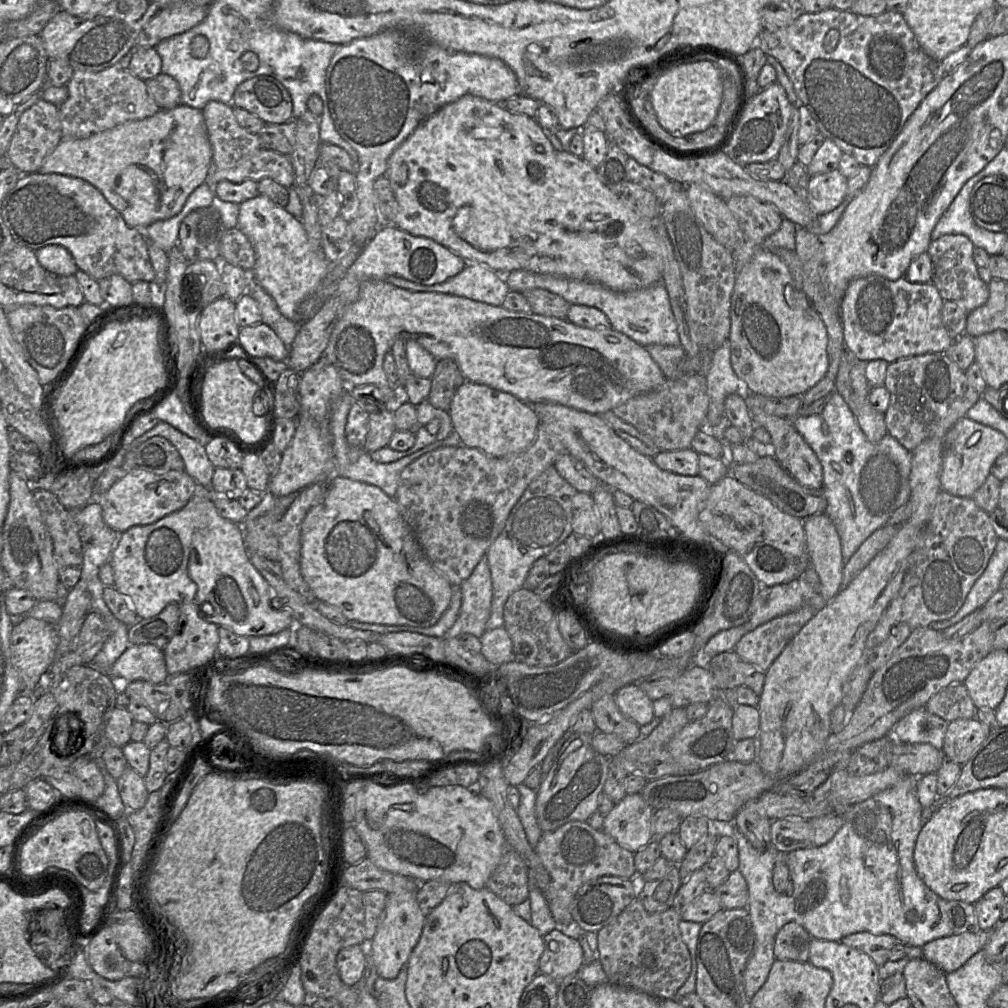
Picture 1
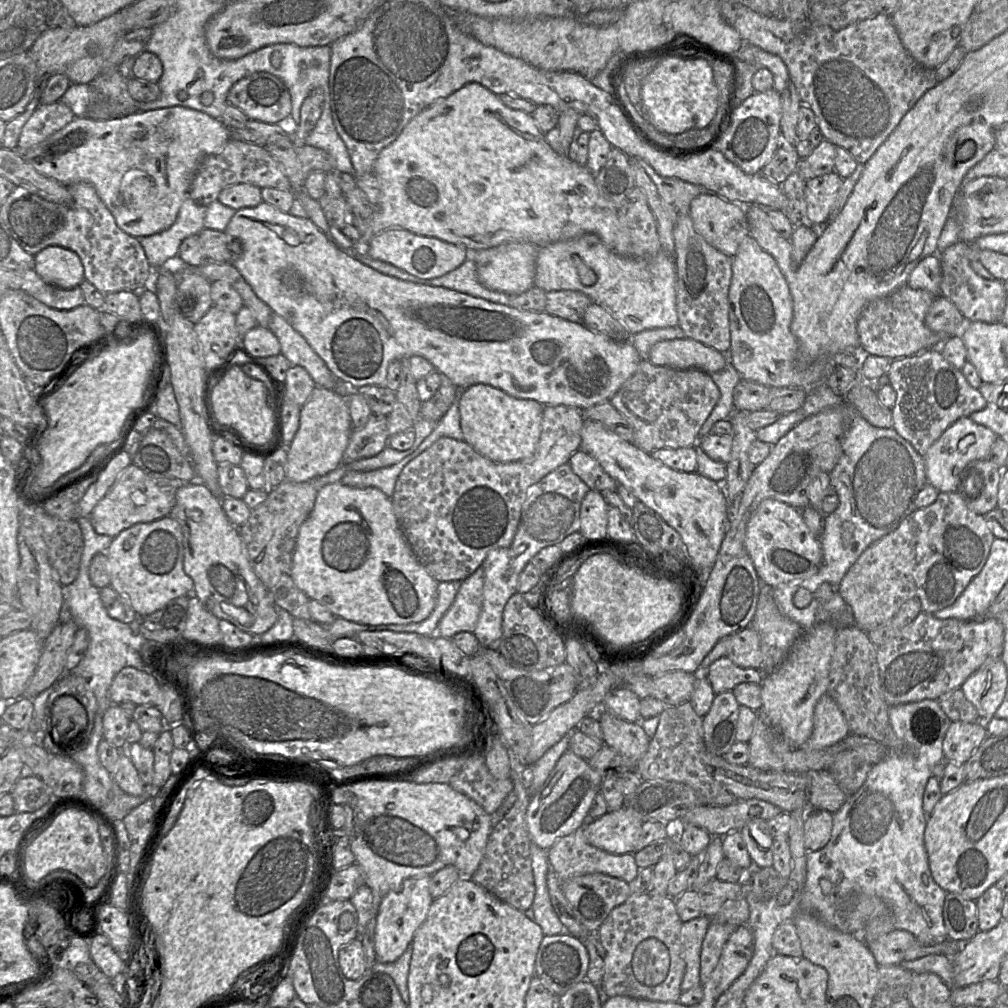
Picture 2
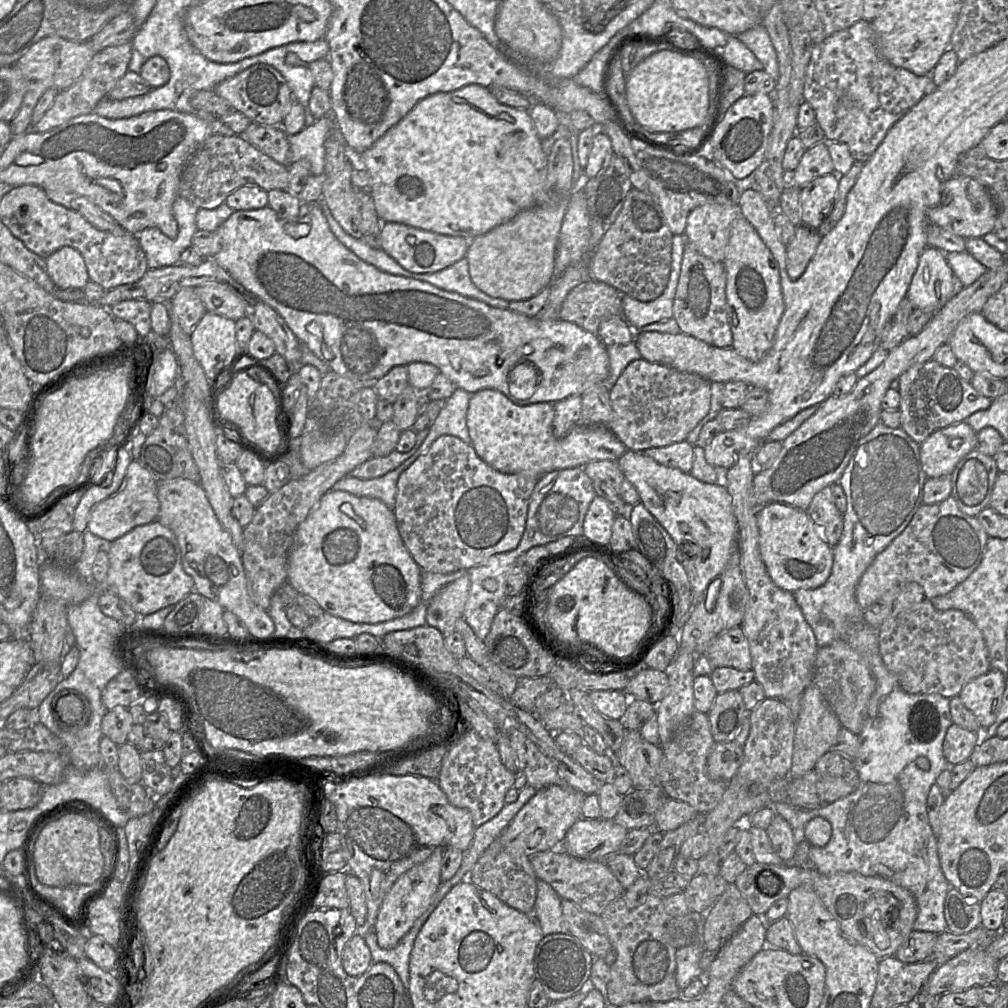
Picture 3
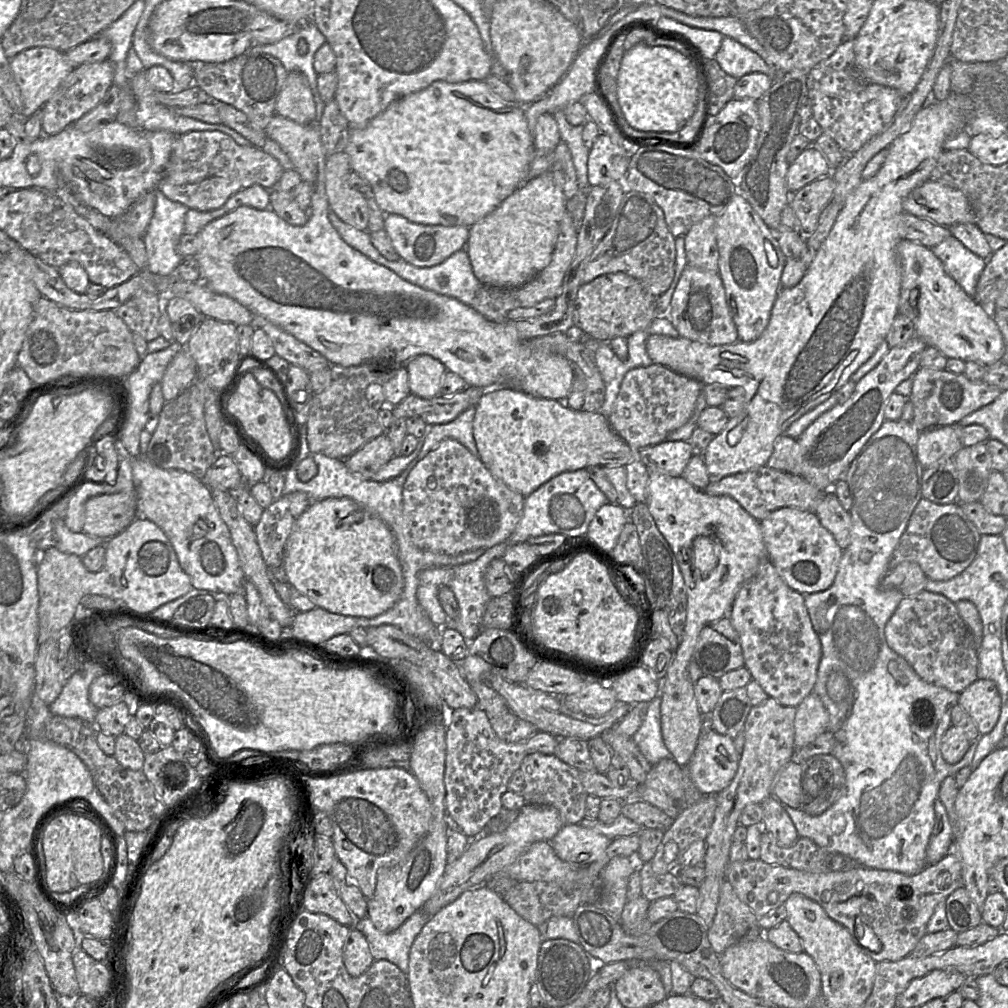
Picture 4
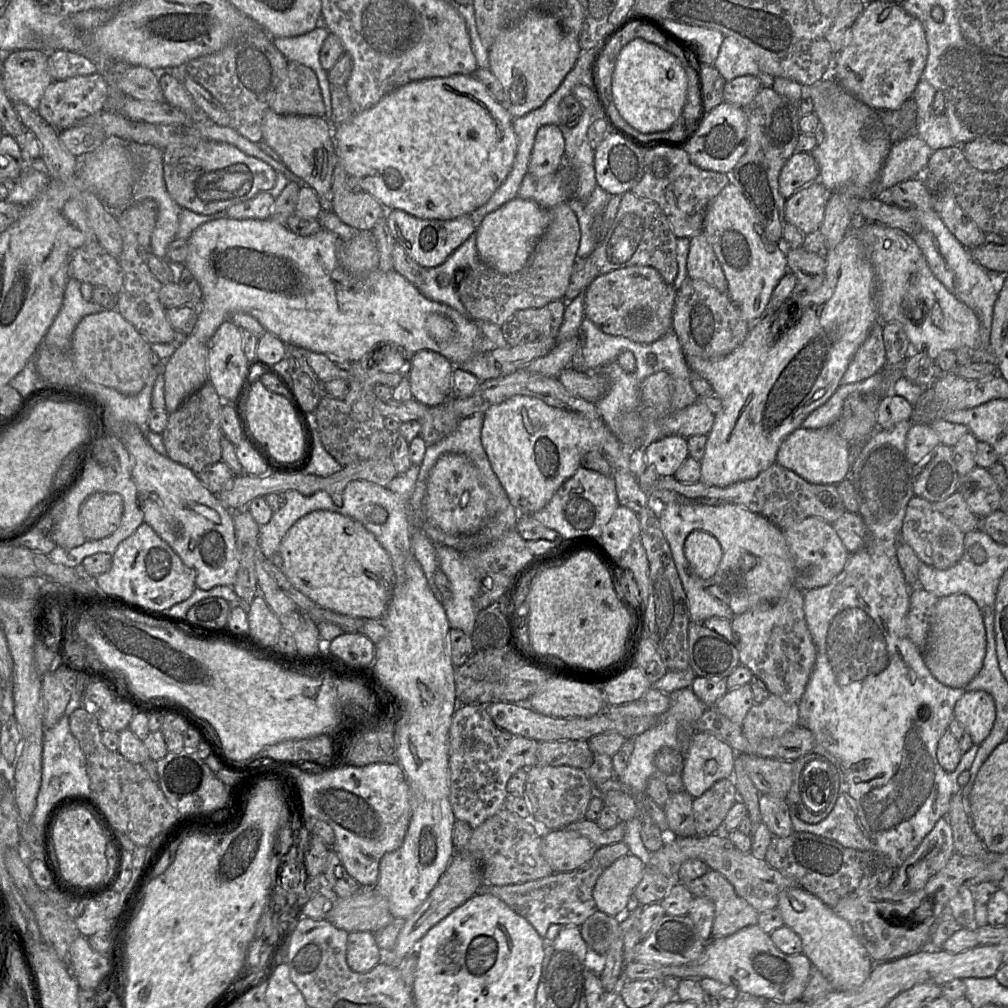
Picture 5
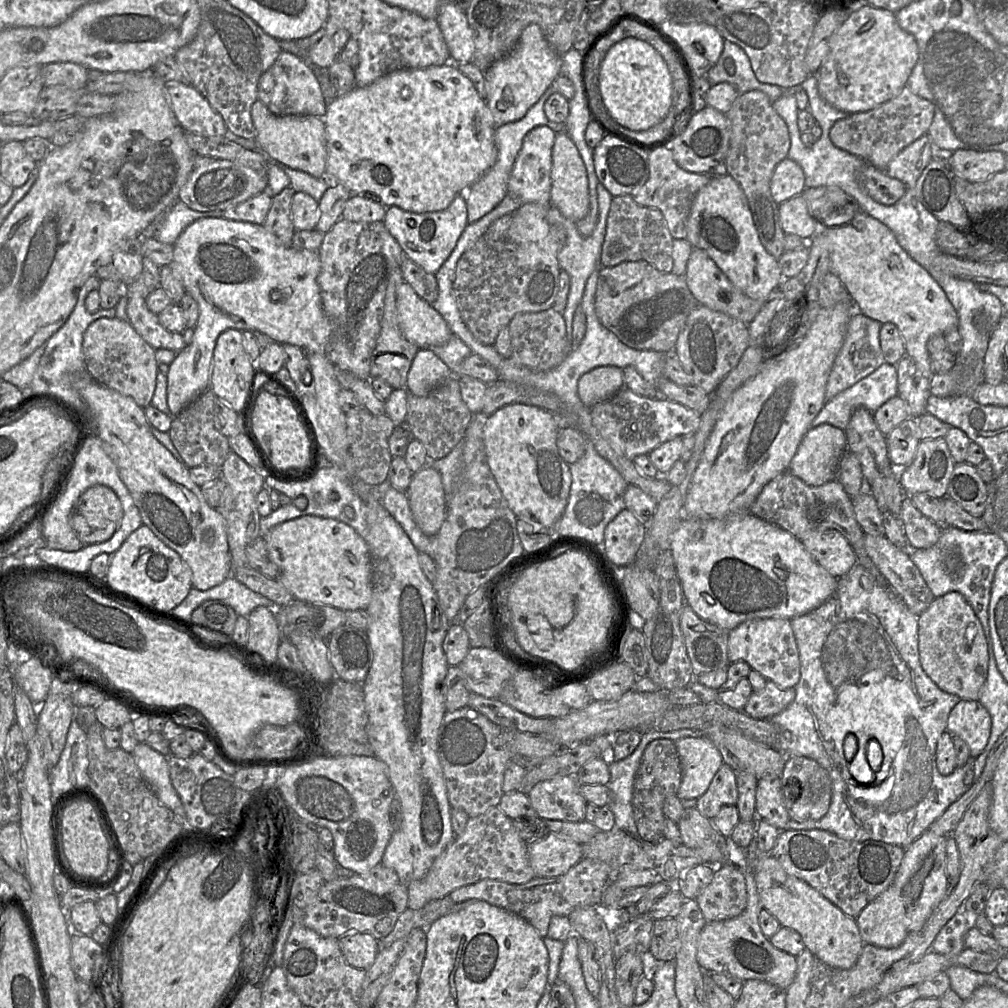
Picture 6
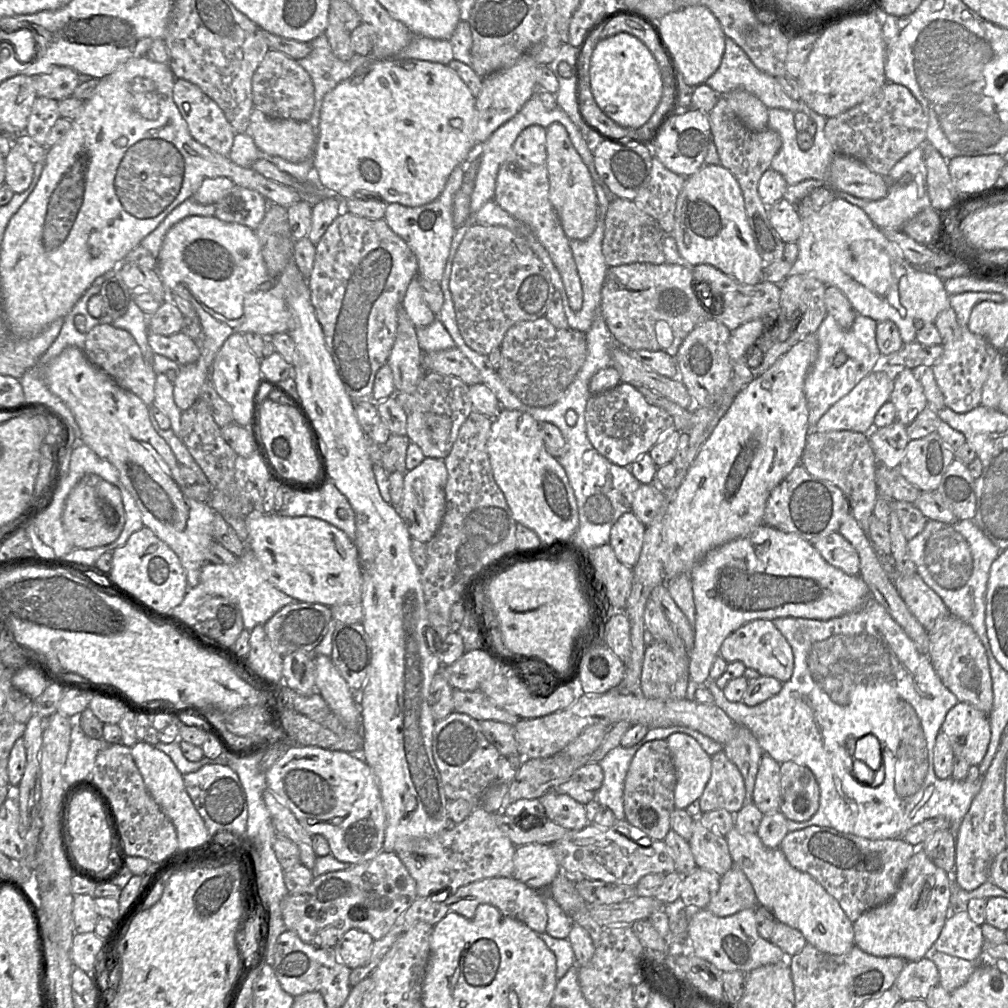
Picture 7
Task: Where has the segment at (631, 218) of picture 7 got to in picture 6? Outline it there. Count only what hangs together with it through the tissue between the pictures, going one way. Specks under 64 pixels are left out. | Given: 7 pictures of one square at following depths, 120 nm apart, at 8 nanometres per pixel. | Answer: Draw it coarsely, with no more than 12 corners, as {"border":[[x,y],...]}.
{"border":[[613,197],[600,264],[673,268],[660,210]]}

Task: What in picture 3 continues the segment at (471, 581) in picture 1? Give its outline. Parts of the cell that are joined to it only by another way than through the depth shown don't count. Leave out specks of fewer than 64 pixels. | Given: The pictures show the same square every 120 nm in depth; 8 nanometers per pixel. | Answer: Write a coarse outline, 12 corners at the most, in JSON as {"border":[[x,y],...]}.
{"border":[[469,571],[431,599],[426,625],[455,631],[469,596]]}

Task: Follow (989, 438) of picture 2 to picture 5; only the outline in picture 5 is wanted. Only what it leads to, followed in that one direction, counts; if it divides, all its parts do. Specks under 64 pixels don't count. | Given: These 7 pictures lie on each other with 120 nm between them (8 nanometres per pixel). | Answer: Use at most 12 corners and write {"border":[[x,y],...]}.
{"border":[[913,423],[906,455],[913,465],[940,443],[930,424]]}

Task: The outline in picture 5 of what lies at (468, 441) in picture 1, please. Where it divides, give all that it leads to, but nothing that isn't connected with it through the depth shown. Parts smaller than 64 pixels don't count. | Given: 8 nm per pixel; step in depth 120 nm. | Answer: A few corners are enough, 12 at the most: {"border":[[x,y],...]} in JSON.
{"border":[[525,395],[486,411],[481,442],[519,515],[621,445],[601,418]]}

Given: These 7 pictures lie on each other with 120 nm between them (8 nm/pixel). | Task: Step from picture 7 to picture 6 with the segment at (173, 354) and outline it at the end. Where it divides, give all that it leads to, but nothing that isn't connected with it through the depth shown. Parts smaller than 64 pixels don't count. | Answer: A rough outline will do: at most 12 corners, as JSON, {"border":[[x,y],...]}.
{"border":[[143,258],[124,285],[127,320],[155,350],[178,353],[182,333],[164,328],[146,304],[159,268]]}

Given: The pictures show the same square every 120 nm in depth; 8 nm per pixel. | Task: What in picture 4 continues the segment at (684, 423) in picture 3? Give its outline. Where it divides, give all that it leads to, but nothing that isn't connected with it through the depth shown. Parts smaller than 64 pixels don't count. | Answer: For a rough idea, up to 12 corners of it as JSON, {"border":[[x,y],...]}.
{"border":[[629,370],[608,421],[635,451],[691,417],[703,384]]}

